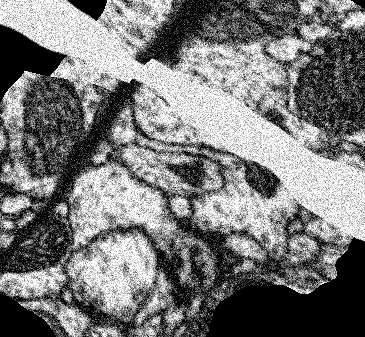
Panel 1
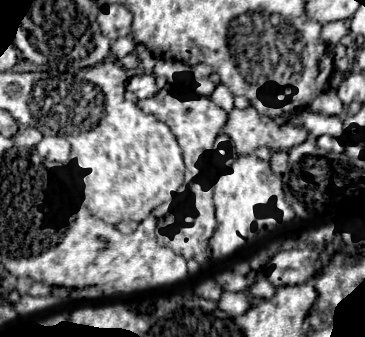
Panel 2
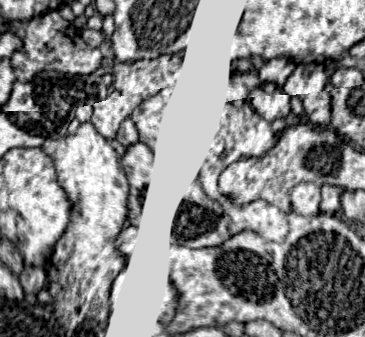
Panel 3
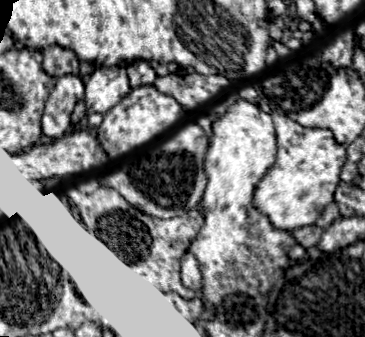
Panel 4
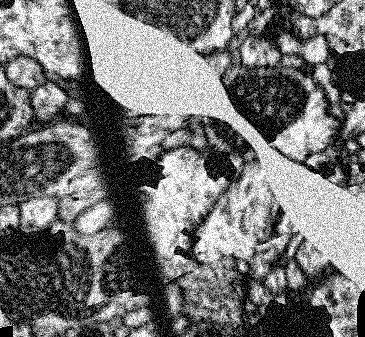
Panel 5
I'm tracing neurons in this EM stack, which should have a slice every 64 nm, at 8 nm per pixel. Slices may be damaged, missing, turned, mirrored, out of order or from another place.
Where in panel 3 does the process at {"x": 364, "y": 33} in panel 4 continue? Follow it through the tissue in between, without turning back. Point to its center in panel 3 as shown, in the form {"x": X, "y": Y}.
{"x": 8, "y": 43}

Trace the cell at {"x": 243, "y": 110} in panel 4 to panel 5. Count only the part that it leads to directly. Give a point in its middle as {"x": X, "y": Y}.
{"x": 180, "y": 190}

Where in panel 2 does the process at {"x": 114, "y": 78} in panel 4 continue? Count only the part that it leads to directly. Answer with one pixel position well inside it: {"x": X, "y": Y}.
{"x": 144, "y": 86}

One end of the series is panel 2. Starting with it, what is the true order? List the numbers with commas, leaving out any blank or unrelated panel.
2, 1, 5, 3, 4

